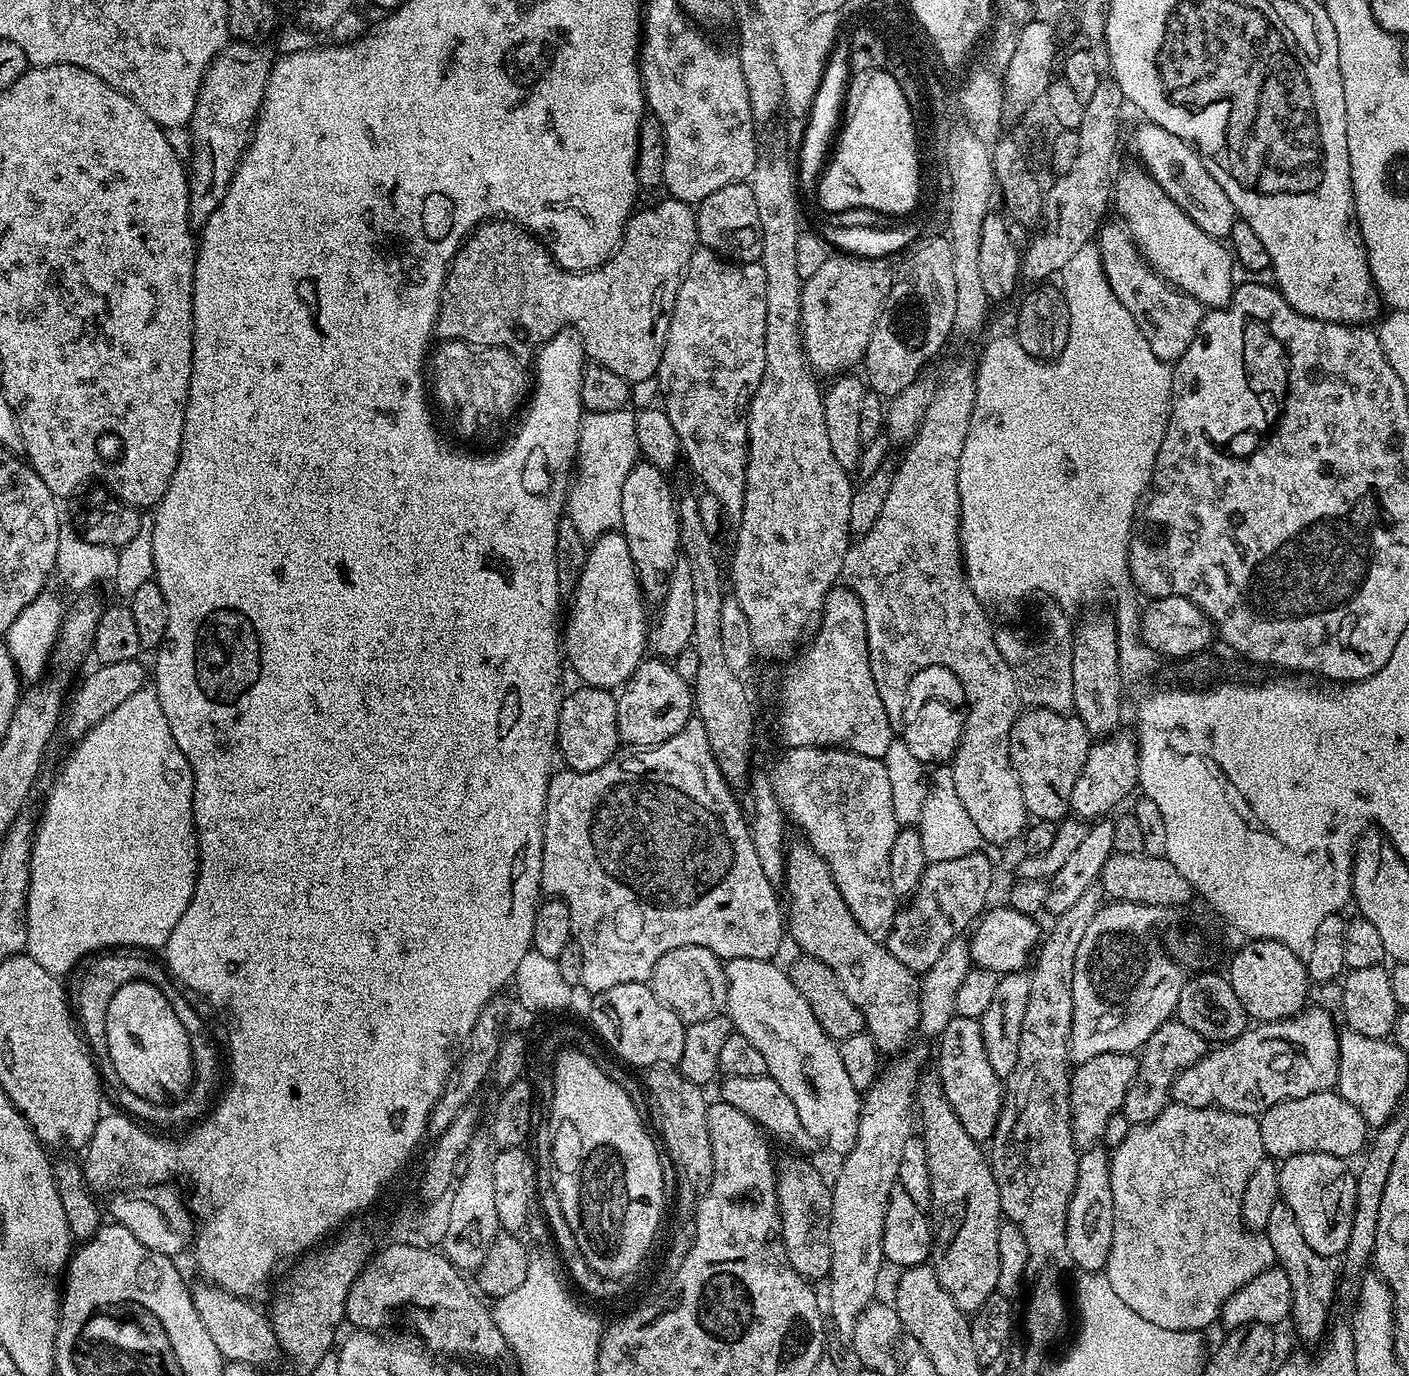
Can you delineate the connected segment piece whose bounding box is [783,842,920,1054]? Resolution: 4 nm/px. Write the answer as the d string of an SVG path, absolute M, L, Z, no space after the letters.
M799 842L787 849L784 857L784 882L783 887L788 888L786 896L786 928L790 933L790 940L800 947L799 951L805 956L818 958L836 976L836 981L854 1006L864 1016L864 1026L867 1035L876 1043L877 1053L892 1052L900 1054L905 1051L908 1039L917 1035L920 1026L920 980L917 973L912 972L879 940L870 938L858 922L854 922L854 914L850 914L850 906L842 898L838 886L832 877L828 864L807 843Z

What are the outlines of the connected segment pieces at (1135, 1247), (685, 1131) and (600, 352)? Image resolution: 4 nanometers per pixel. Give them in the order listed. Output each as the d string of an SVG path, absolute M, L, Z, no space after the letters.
M1170 1102L1148 1124L1132 1126L1122 1144L1110 1156L1110 1190L1114 1190L1114 1242L1110 1242L1110 1258L1106 1275L1110 1286L1114 1286L1114 1294L1134 1310L1134 1314L1146 1318L1146 1322L1154 1322L1154 1326L1162 1326L1162 1330L1182 1330L1183 1332L1200 1332L1213 1323L1217 1323L1222 1306L1250 1278L1258 1278L1262 1270L1276 1264L1274 1246L1270 1246L1267 1236L1258 1232L1249 1232L1242 1222L1242 1194L1246 1194L1246 1182L1250 1182L1250 1174L1258 1162L1265 1160L1262 1146L1262 1130L1257 1117L1246 1114L1234 1114L1221 1108L1195 1108Z
M653 1066L647 1069L645 1076L648 1076L644 1084L648 1087L649 1098L652 1099L652 1120L657 1128L655 1131L670 1161L671 1171L672 1168L676 1171L675 1179L681 1184L688 1184L688 1188L703 1189L712 1178L710 1130L706 1130L706 1114L710 1100L709 1097L704 1097L705 1089L690 1082L672 1066Z
M664 198L661 204L656 204L653 208L644 208L635 213L624 226L624 239L621 240L619 248L613 252L612 257L601 264L600 267L592 269L590 272L567 272L565 268L559 268L556 274L546 274L546 280L552 282L554 286L554 298L558 298L560 302L560 316L566 318L568 328L571 329L575 335L582 338L584 343L584 355L593 364L601 364L606 366L606 370L614 370L614 374L618 374L618 378L627 380L629 385L637 386L643 380L652 380L655 377L656 371L660 368L662 362L662 350L666 342L666 334L670 326L670 318L674 310L674 302L676 295L680 289L680 283L684 281L684 271L688 268L688 263L693 254L696 253L698 247L698 237L696 234L696 208L693 205L682 202L681 200L674 200L671 198Z

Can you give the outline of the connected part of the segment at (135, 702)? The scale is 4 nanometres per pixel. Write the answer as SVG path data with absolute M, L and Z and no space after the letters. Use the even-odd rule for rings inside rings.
M151 687L140 688L114 714L106 714L102 722L98 722L90 731L79 737L71 749L68 761L60 768L52 789L48 792L48 801L44 804L44 813L34 828L32 837L32 857L30 858L30 886L28 887L28 946L27 955L32 957L42 970L57 978L69 975L80 961L101 950L148 950L144 948L163 949L170 938L170 930L178 926L178 918L190 906L190 898L196 885L196 868L200 864L200 855L196 849L196 827L192 817L192 799L194 798L194 778L190 770L190 762L186 762L186 754L178 750L178 742L174 742L174 734L170 734L170 722L166 722L166 714L162 714L162 706L158 702L155 691ZM92 740L104 740L104 756L96 760L100 768L92 768L88 764L88 756L80 760L77 748L88 748Z

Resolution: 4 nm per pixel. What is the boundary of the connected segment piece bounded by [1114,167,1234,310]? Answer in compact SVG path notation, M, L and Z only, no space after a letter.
M1139 167L1128 168L1114 180L1114 212L1132 235L1144 261L1173 288L1190 294L1205 309L1222 308L1232 297L1234 257L1219 239L1198 226L1158 186L1154 177Z

